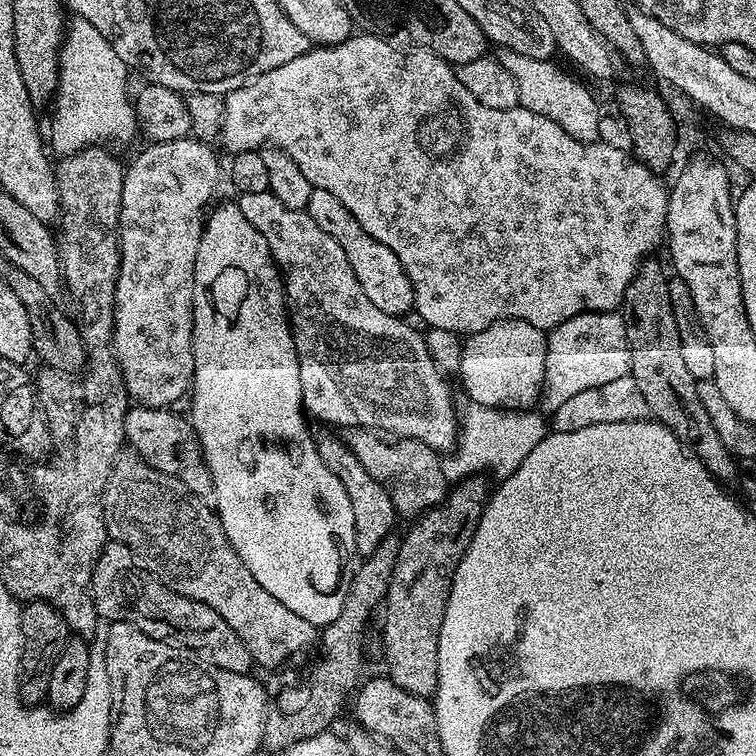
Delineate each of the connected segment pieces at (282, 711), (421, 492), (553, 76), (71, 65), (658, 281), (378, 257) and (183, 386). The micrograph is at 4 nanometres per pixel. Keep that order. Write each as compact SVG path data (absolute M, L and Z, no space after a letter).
M393 534L382 538L378 550L374 554L363 557L359 561L358 567L351 573L350 581L347 585L348 593L342 614L334 618L334 622L323 625L318 636L318 649L321 656L317 658L316 664L312 664L305 670L304 676L295 676L288 672L285 676L280 676L273 682L272 688L267 689L268 709L264 715L264 742L263 747L277 748L283 750L292 744L302 742L306 738L312 738L318 734L329 731L333 727L336 715L340 712L340 707L344 704L344 698L357 687L356 679L360 676L360 667L364 664L364 631L368 628L368 619L372 616L372 611L377 611L378 606L383 605L384 596L388 593L388 581L392 579L394 562L398 558L401 537Z
M352 426L348 433L343 433L342 439L366 472L388 491L401 517L421 516L441 504L448 495L450 482L442 474L441 457L436 449L417 440L382 438L381 433L359 426Z
M497 47L494 55L498 62L502 62L502 66L506 66L506 70L510 70L514 82L518 82L519 107L550 118L550 122L562 126L572 140L590 144L599 137L596 135L600 132L600 108L591 90L579 84L570 73L557 68L551 59L530 58L512 48Z
M78 14L67 21L64 43L60 46L60 82L54 97L54 107L51 109L50 148L53 153L80 152L86 147L100 146L108 142L104 140L128 140L132 135L137 135L134 100L130 92L128 96L128 75L128 65L122 62L122 58L118 58L118 54L114 54L114 46L110 46L106 38L102 38L101 32L91 22L86 22L86 18Z
M649 258L640 265L630 286L626 286L622 315L626 326L626 338L630 346L630 362L632 363L630 374L634 378L634 382L638 382L638 390L642 390L642 398L646 398L646 406L656 423L662 425L663 428L668 428L670 434L674 434L674 438L678 438L681 446L688 449L697 460L702 462L704 469L713 478L721 482L735 481L738 476L737 457L732 457L733 449L725 446L722 438L718 438L718 430L714 430L714 422L710 418L710 414L706 414L706 406L702 406L702 402L698 398L697 380L692 377L690 370L686 370L682 359L682 342L680 341L682 327L680 328L679 322L676 321L678 313L672 306L669 279L669 273L664 273L663 266L656 261L656 258Z
M313 188L306 211L310 218L314 218L314 222L318 222L318 226L322 226L322 230L326 230L326 234L330 234L330 238L334 238L334 242L338 242L338 246L342 246L346 262L350 262L350 270L354 270L358 286L362 286L362 294L366 294L366 298L370 298L378 310L386 315L403 317L404 311L413 307L412 283L394 250L390 250L390 246L382 246L378 238L370 238L370 234L358 226L350 210L346 210L346 206L342 206L334 194Z
M185 138L161 144L149 143L127 165L122 186L122 202L120 203L120 223L118 239L120 241L120 268L116 274L116 304L112 310L112 351L116 354L116 364L122 370L122 378L128 387L128 395L133 401L149 404L152 408L166 408L175 405L175 400L185 399L192 387L194 374L194 350L192 349L192 287L194 286L194 262L198 258L200 236L204 232L208 199L212 196L212 187L216 179L222 176L222 164L216 161L209 145L203 140Z

